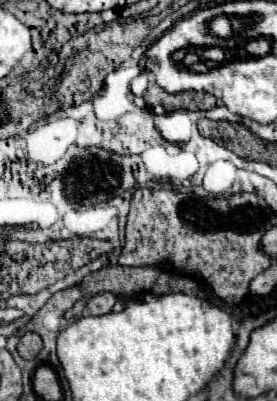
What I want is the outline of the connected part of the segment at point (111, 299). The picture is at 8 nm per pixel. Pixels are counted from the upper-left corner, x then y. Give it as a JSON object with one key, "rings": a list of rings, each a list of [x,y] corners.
{"rings":[[[100,293],[100,295],[90,299],[84,315],[106,315],[112,311],[114,303],[116,303],[116,297],[112,293]]]}

